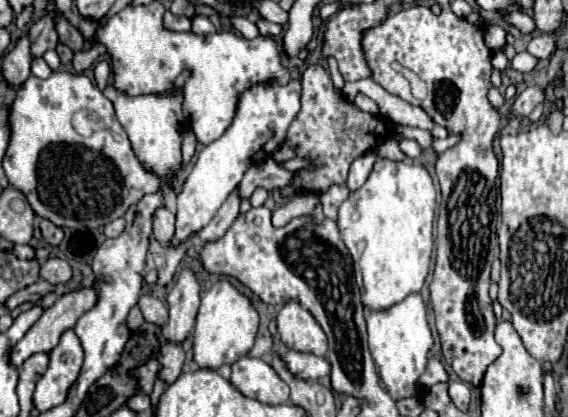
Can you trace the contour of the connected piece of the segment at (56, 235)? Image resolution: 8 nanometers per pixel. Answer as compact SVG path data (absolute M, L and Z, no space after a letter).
M40 220L40 230L42 230L42 236L48 244L52 246L58 246L64 238L64 232L62 228L58 228L56 224L50 224L50 220Z

